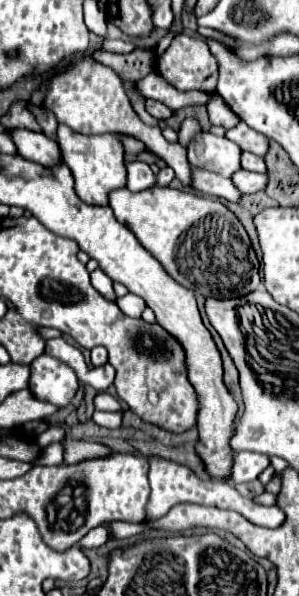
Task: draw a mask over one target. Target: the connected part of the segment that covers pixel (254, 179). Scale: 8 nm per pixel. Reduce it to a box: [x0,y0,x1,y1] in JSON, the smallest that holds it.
[233,169,267,193]

